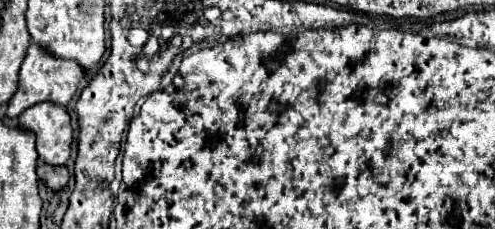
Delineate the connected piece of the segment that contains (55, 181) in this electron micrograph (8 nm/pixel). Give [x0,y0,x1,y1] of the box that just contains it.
[42,165,68,191]

